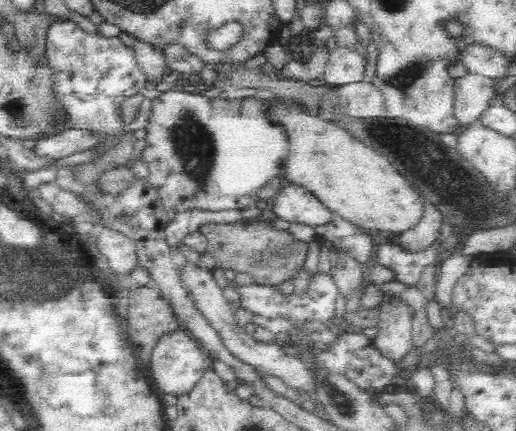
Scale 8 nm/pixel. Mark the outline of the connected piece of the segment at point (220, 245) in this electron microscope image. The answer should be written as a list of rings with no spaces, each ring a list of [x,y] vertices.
[[[234,220],[232,223],[215,223],[214,231],[199,228],[208,241],[205,253],[215,260],[222,269],[232,269],[236,273],[246,272],[256,284],[276,287],[284,283],[293,284],[294,278],[305,268],[305,262],[310,256],[310,243],[298,240],[292,232],[278,230],[268,220]]]

